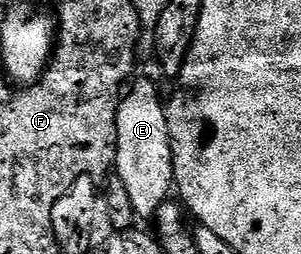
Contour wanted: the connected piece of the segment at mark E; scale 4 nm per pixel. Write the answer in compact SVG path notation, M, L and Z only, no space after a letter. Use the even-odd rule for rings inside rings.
M139 82L120 97L117 112L117 148L115 149L114 173L129 192L129 204L133 204L140 219L154 219L156 210L168 201L175 180L171 167L171 138L167 135L167 112L159 103L155 86L151 82Z

